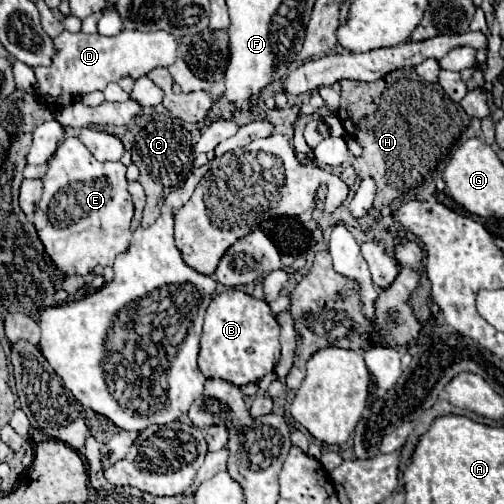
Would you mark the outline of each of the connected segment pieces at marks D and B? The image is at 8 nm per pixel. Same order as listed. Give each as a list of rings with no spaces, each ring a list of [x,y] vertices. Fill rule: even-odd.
[[[63,30],[53,40],[53,44],[55,54],[51,58],[51,66],[31,68],[37,78],[39,98],[49,106],[51,112],[65,108],[69,102],[79,100],[83,94],[103,90],[109,82],[119,82],[125,76],[137,80],[157,66],[171,66],[175,62],[177,52],[177,38],[163,30],[157,32],[123,30],[111,38],[85,32],[71,34]]]
[[[229,288],[229,292],[221,292],[211,300],[205,312],[199,350],[199,370],[205,378],[221,378],[235,386],[257,382],[273,372],[279,352],[279,326],[267,302],[255,300],[237,288]]]

